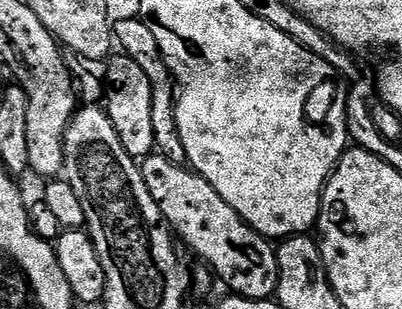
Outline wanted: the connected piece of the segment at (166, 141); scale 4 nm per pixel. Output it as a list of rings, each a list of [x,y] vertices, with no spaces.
[[[139,16],[124,18],[120,23],[118,21],[115,23],[114,42],[117,47],[120,48],[121,46],[124,49],[121,51],[127,58],[134,60],[134,64],[138,64],[138,68],[142,68],[142,72],[146,72],[146,80],[150,80],[152,99],[154,100],[154,140],[156,141],[156,150],[167,156],[174,164],[185,165],[188,157],[186,156],[186,148],[182,148],[182,140],[176,123],[178,87],[172,73],[168,70],[162,52],[158,48],[158,40],[154,40],[154,32],[150,32],[150,28],[146,28],[144,19]]]

